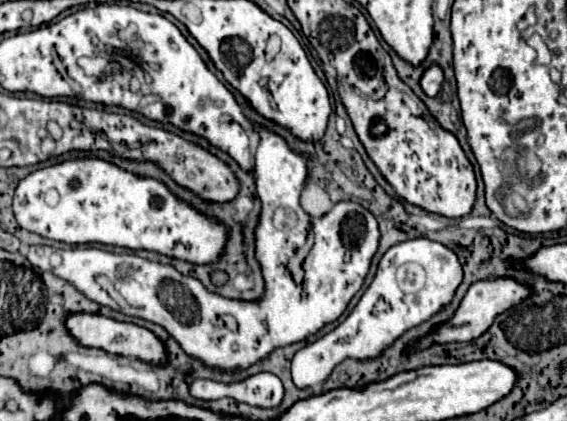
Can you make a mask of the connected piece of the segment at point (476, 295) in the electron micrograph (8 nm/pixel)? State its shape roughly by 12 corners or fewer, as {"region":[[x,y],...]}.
{"region":[[513,277],[469,287],[437,343],[481,337],[495,317],[533,295]]}

